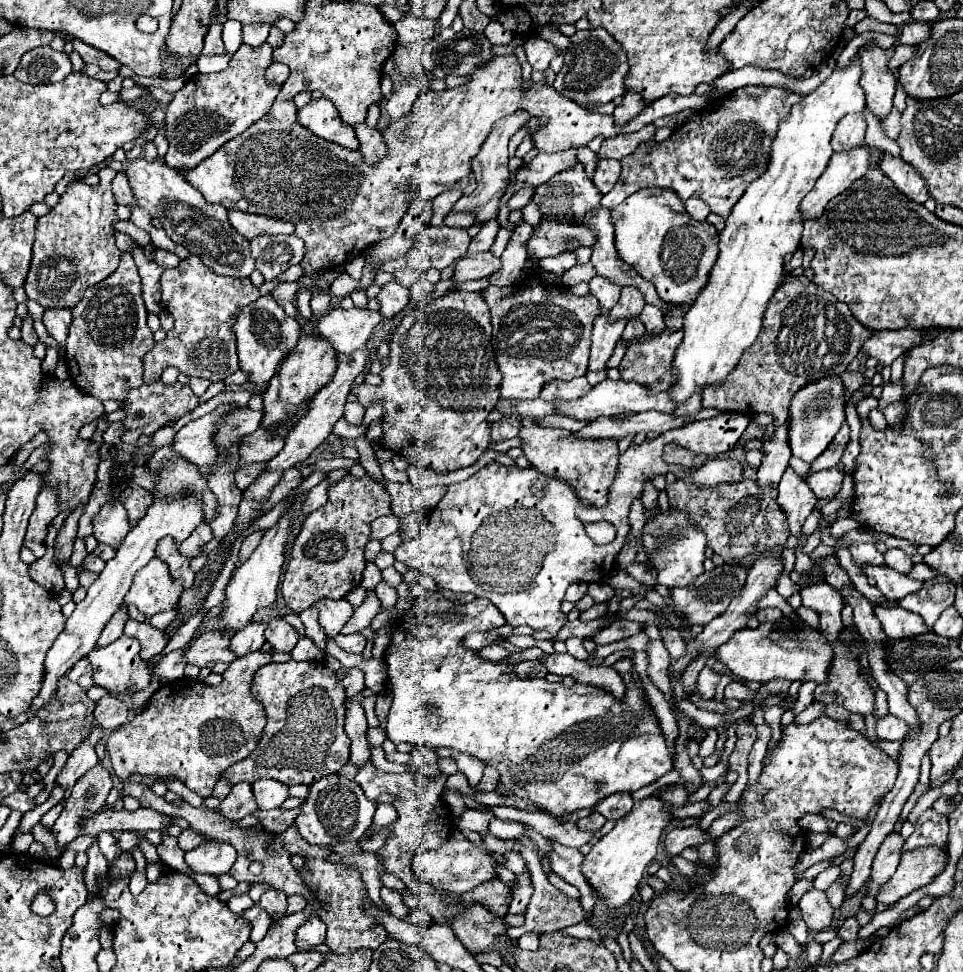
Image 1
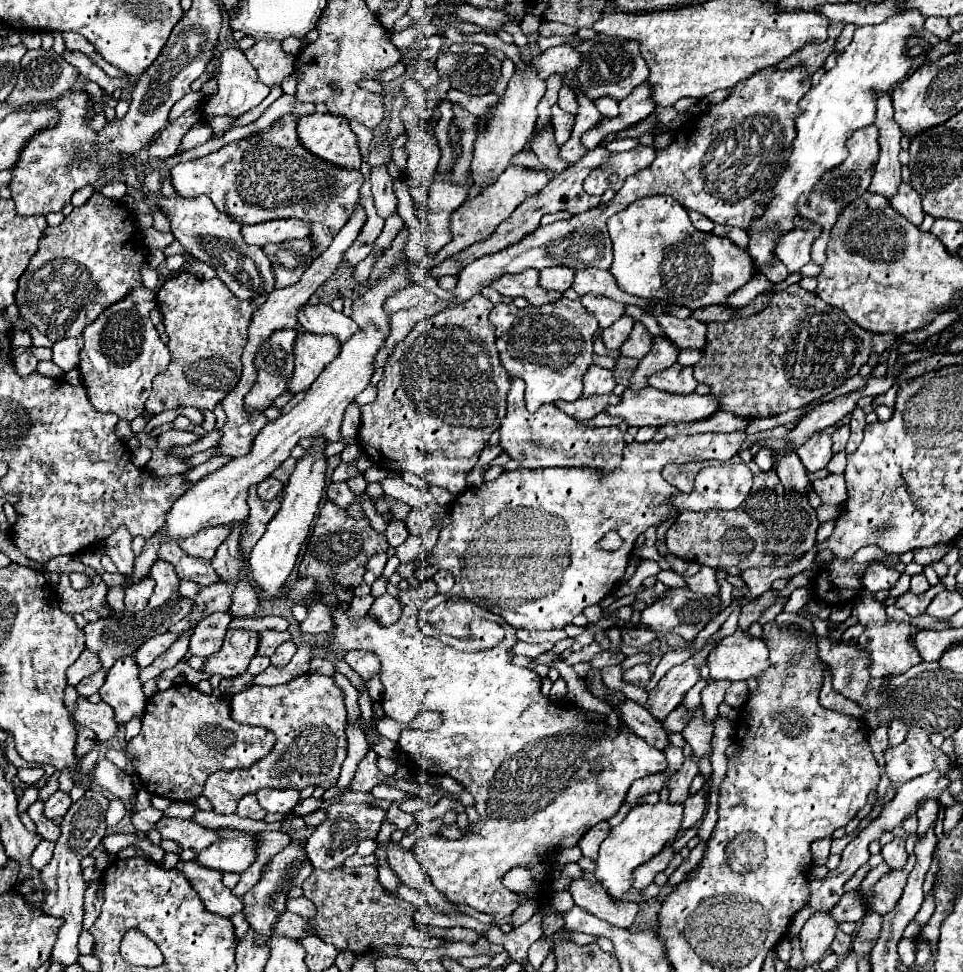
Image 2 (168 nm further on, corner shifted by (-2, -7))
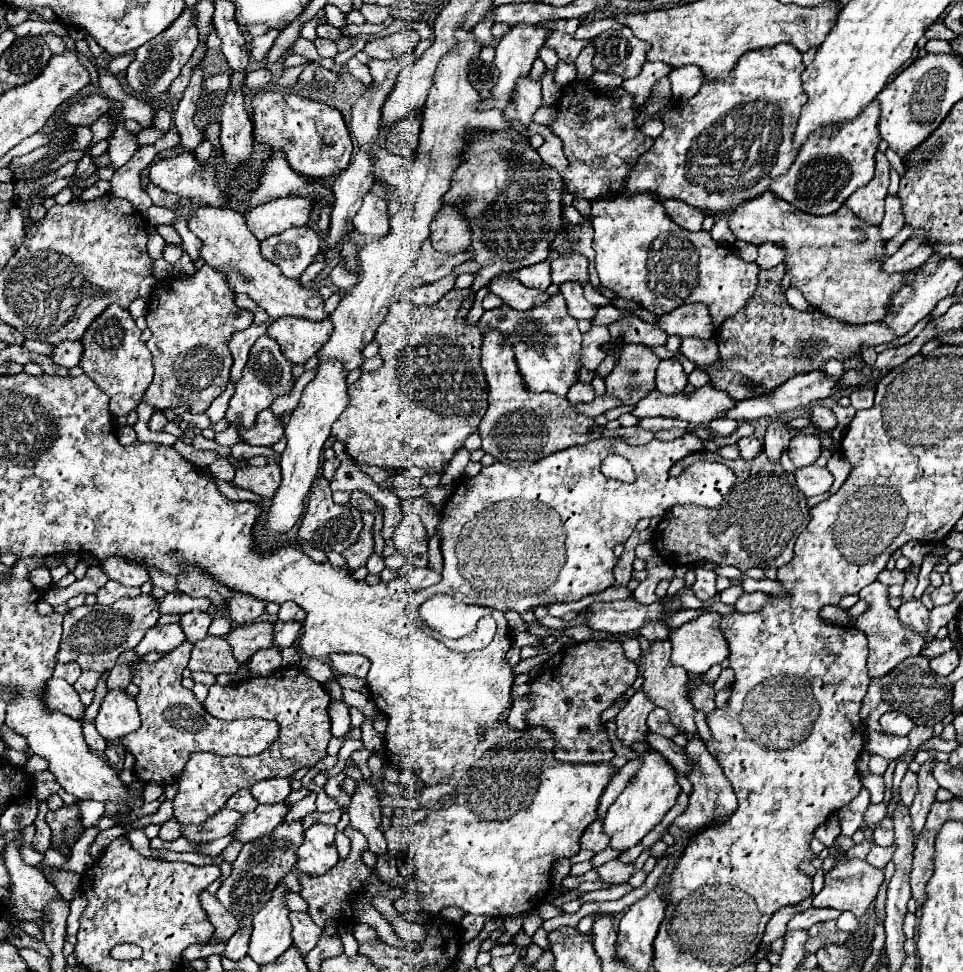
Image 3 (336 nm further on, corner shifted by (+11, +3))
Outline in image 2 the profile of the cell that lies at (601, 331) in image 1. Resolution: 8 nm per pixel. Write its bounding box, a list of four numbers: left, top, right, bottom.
[583,363,615,395]

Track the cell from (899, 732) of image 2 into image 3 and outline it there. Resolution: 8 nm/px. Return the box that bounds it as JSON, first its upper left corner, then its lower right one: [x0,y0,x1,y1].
[880,711,916,735]

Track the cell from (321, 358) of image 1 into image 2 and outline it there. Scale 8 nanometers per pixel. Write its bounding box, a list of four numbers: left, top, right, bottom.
[287,333,341,395]

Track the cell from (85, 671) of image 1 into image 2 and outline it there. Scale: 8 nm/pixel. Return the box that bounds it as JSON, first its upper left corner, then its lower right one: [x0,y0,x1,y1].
[77,669,105,697]

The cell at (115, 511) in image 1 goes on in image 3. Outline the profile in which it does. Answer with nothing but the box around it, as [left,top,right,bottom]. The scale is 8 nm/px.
[102,557,150,587]

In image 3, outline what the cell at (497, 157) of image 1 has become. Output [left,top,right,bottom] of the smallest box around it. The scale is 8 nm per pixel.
[480,25,550,109]

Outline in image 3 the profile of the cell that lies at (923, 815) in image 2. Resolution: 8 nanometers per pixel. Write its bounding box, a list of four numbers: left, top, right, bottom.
[900,771,916,807]

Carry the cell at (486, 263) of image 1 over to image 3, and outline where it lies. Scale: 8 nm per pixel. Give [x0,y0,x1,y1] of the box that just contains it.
[490,275,550,311]

